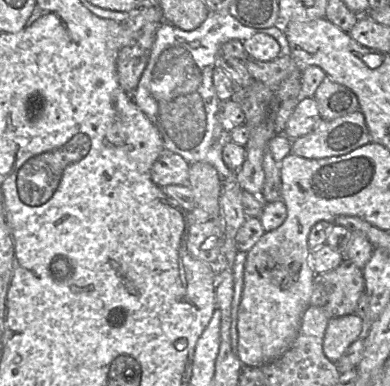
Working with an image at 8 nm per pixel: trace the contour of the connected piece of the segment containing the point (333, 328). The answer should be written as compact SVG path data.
M356 312L331 318L323 339L324 355L336 363L354 341L363 337L365 331L366 325Z

